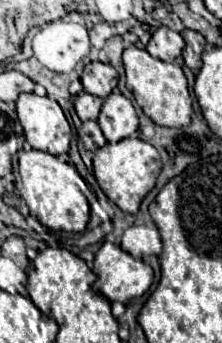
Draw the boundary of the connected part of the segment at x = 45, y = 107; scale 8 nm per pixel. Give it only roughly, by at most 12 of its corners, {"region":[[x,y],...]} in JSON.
{"region":[[21,93],[17,115],[33,149],[69,151],[71,127],[57,101]]}

